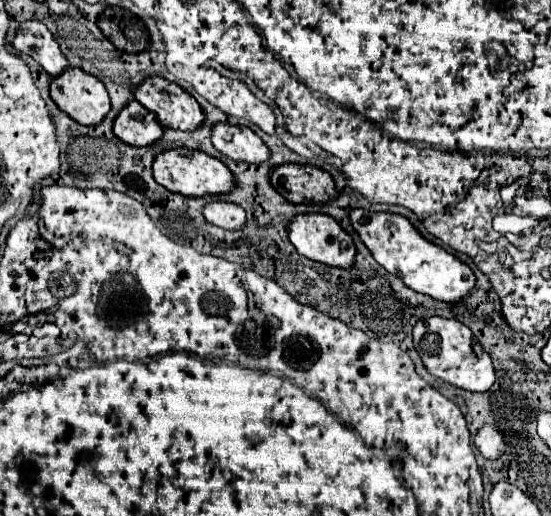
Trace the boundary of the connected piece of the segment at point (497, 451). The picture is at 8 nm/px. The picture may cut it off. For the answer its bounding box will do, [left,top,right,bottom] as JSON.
[474,424,506,458]

